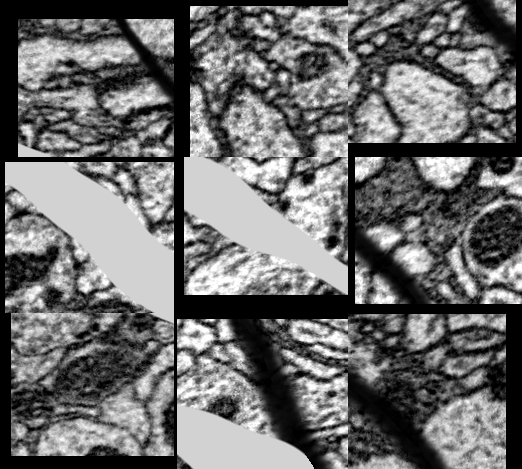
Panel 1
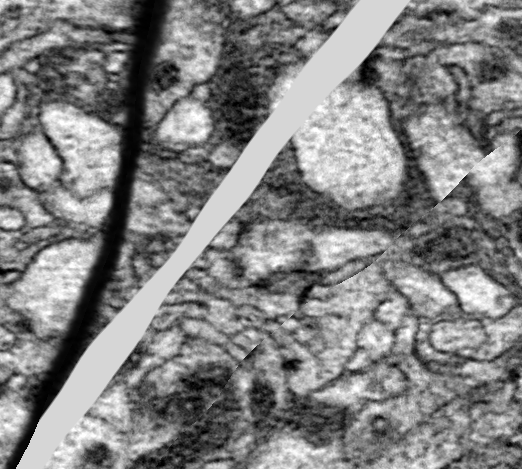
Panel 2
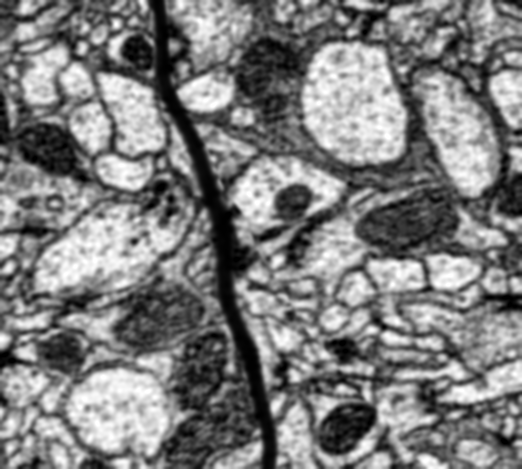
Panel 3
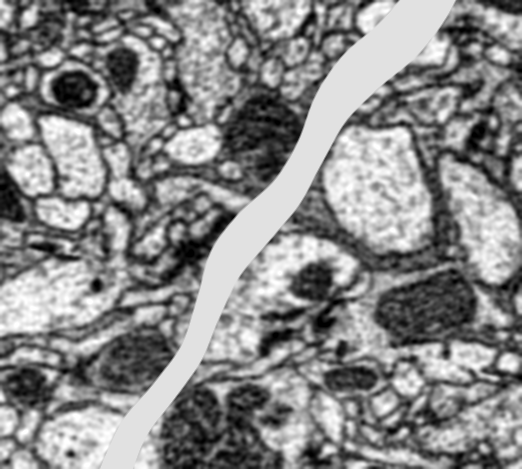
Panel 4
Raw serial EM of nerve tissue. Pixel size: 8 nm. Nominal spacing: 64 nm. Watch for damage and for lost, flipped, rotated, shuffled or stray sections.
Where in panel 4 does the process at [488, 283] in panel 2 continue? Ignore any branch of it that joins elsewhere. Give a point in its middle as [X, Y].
[469, 360]

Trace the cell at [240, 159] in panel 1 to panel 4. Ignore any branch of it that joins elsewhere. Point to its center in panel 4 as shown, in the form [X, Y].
[53, 212]

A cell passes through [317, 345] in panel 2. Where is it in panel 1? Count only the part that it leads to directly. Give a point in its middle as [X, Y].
[127, 184]

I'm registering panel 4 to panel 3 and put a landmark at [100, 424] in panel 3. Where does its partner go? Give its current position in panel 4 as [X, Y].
[71, 463]

